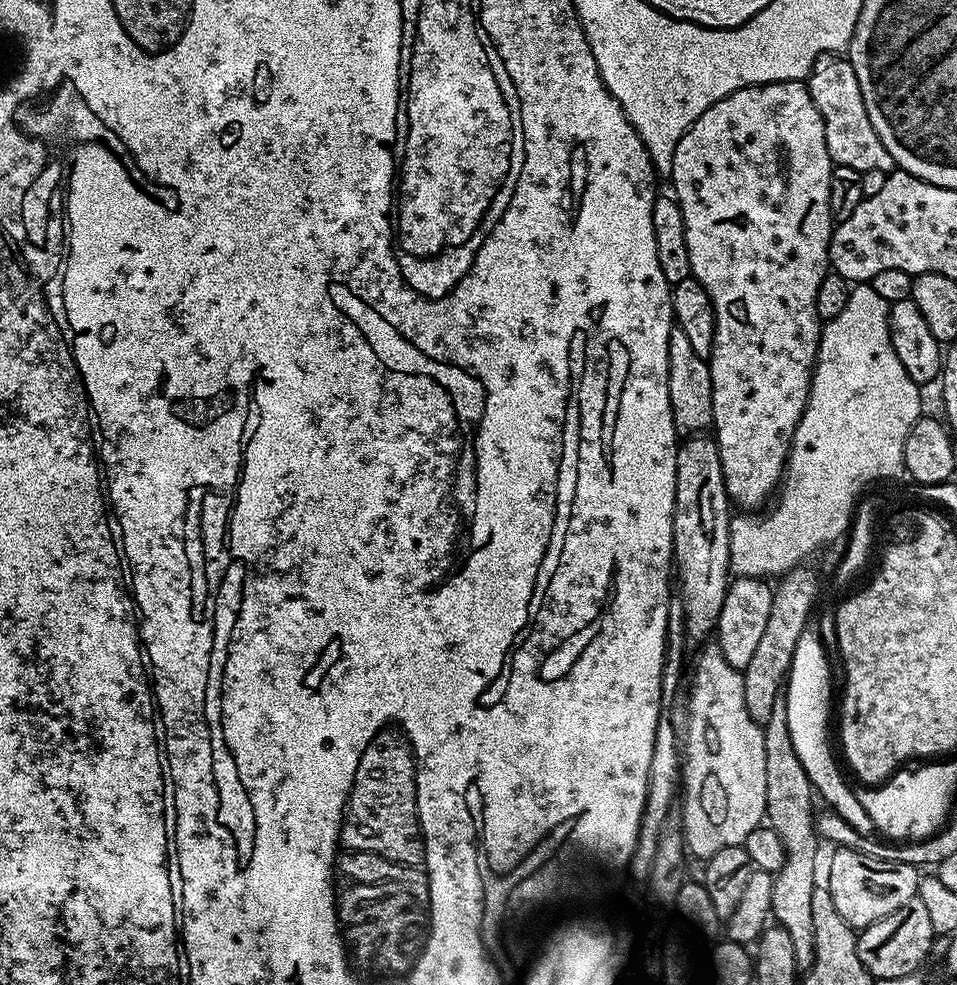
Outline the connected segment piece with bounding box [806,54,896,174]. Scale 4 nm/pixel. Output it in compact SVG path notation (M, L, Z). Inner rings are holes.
M840 54L825 55L817 60L806 83L810 98L814 98L814 106L818 106L818 114L822 114L826 150L830 150L833 165L850 166L862 174L870 170L889 173L896 168L890 150L882 146L882 138L878 138L870 114L866 114L862 86L858 86L858 74L854 74L854 66L848 59Z

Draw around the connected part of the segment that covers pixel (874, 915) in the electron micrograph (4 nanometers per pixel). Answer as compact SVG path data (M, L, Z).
M837 847L833 852L836 853L828 864L826 887L834 898L834 906L838 906L838 914L846 918L851 928L869 928L874 922L886 918L886 914L894 914L898 906L906 906L906 902L917 899L921 869L906 862L874 858L857 848Z

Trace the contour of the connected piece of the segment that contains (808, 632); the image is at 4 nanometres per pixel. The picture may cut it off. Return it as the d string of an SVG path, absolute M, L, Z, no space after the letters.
M816 622L809 623L798 638L798 650L794 650L792 669L788 671L786 681L788 698L788 721L790 738L794 738L794 750L810 778L813 789L828 803L827 807L841 816L860 836L872 836L876 832L866 806L862 806L857 789L844 781L836 760L832 757L832 748L828 745L828 707L832 704L832 672L828 669L828 656L824 653L824 644L820 641L820 628Z

